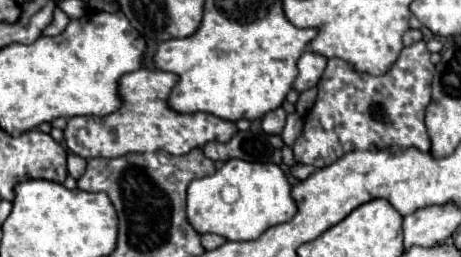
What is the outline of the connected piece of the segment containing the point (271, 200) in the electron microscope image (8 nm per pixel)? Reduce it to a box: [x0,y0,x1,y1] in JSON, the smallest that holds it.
[186,159,298,241]

